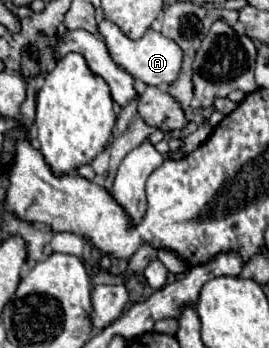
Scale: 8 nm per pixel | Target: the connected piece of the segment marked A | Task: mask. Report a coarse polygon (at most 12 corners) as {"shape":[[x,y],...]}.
{"shape":[[107,18],[109,56],[151,86],[177,80],[183,52],[147,30],[131,40]]}

